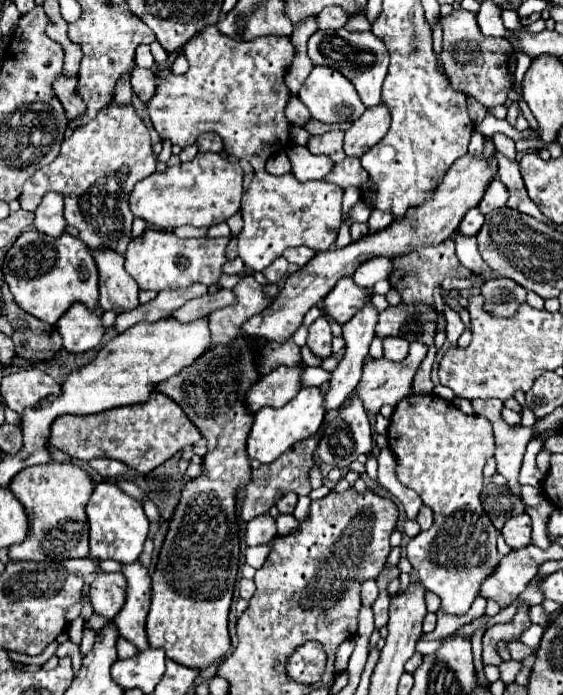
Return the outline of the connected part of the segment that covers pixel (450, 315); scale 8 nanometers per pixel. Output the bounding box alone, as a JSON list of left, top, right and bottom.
[444,303,465,344]

